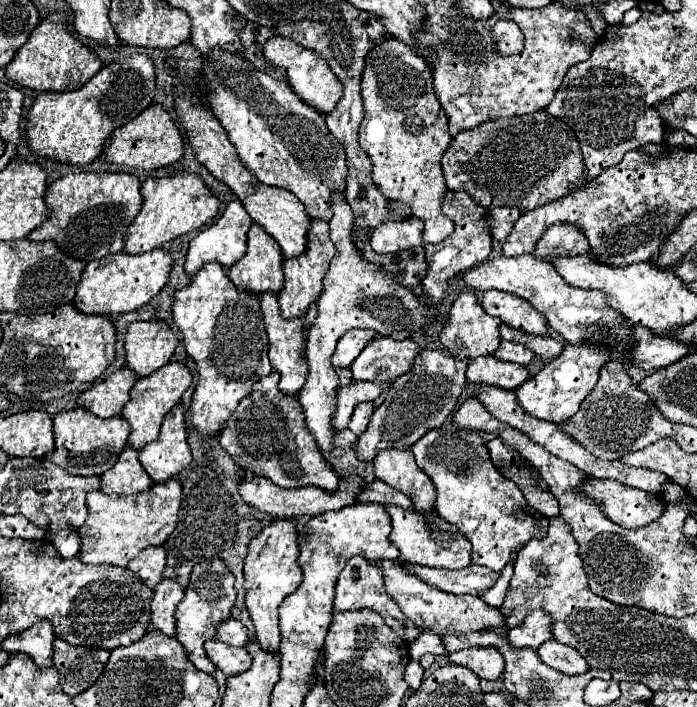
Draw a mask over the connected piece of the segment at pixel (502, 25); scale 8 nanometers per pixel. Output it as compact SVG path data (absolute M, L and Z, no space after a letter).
M500 20L500 22L494 26L492 34L494 34L494 40L496 40L496 46L498 46L500 54L510 56L510 54L520 52L522 42L524 42L524 36L522 36L520 28L518 28L514 22Z

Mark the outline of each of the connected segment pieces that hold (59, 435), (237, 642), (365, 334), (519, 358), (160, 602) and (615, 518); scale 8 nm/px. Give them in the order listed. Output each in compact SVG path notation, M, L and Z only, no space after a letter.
M76 408L72 412L62 412L54 418L54 440L56 450L46 454L46 460L54 462L62 470L78 476L100 476L120 456L126 446L126 438L130 434L130 424L122 418L98 418L90 414L86 408Z
M228 618L228 620L220 622L216 638L218 638L220 642L228 642L228 644L232 644L232 646L244 646L246 640L248 640L246 634L248 634L248 632L246 632L246 628L244 628L242 622L238 622L238 620L234 620L234 618Z
M356 330L356 332L348 332L338 340L336 352L332 354L332 366L334 368L348 368L356 356L364 350L364 346L376 338L378 334L374 334L372 330Z
M502 342L498 350L494 352L494 358L506 360L506 362L516 362L520 366L528 366L530 360L534 358L534 352L516 344L516 342Z
M162 580L154 588L152 598L152 624L166 636L176 636L176 606L182 600L184 590L174 580Z
M588 478L580 490L598 500L608 518L622 528L642 528L656 520L664 510L662 496L622 486L615 480Z

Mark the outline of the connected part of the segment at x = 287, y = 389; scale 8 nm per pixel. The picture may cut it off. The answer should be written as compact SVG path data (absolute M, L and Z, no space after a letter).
M272 294L262 296L262 314L264 314L264 324L268 330L268 340L270 340L270 350L268 358L272 368L280 374L280 392L286 396L298 396L300 388L304 386L308 378L308 360L306 360L306 336L304 336L304 322L302 318L296 320L284 320L280 316L278 300Z

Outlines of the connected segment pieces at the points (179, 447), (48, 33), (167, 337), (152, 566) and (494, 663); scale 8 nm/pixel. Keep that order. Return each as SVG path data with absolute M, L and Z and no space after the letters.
M178 404L164 416L158 440L140 450L140 464L154 482L166 482L178 476L190 462L192 454L186 442L184 410L182 404Z
M54 12L46 16L30 34L28 42L16 52L14 60L6 66L6 76L24 86L32 88L36 92L40 90L76 90L82 84L86 84L98 70L102 68L102 60L96 52L92 52L88 46L78 42L72 32L68 30L68 16L64 12Z
M132 322L126 332L126 366L140 378L162 368L178 346L178 338L170 328L158 322Z
M162 546L144 548L134 560L128 562L128 570L132 570L148 588L154 588L162 580L162 570L166 566L166 552Z
M490 646L464 648L460 652L450 654L450 662L470 668L484 680L496 680L504 670L504 658L502 658L500 650L490 648Z

